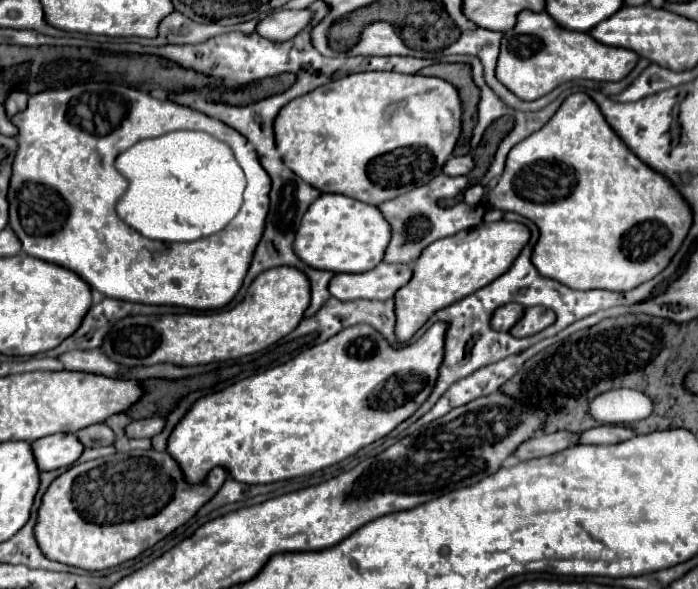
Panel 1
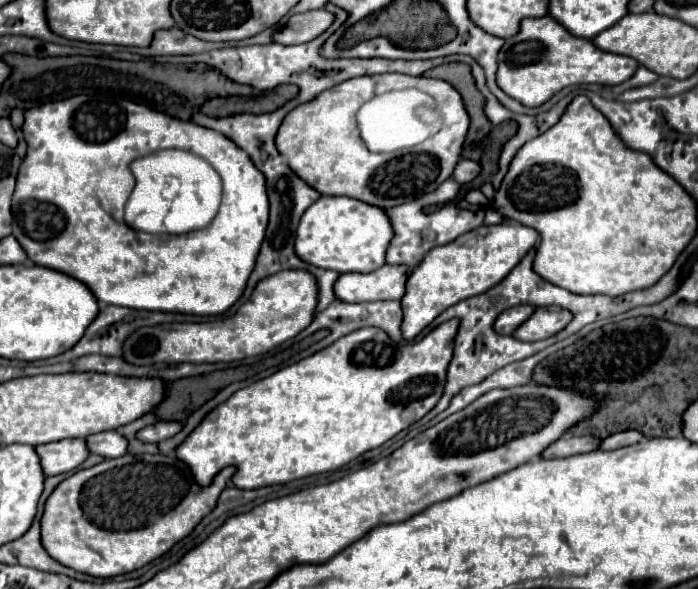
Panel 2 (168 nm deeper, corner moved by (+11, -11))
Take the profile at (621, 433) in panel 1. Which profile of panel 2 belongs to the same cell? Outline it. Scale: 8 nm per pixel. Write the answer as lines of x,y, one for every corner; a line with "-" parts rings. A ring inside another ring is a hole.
625,430
625,432
617,432
617,434
611,434
609,438
605,438
603,444
601,444
601,448
603,450
615,450
615,448
637,444
641,440
645,440
645,436
641,436
641,432
637,432
637,430

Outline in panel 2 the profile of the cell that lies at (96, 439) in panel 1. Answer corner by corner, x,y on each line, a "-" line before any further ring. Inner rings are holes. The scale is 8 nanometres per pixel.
107,430
87,436
87,446
93,454
101,454
103,458
119,458
127,454
129,440
117,430

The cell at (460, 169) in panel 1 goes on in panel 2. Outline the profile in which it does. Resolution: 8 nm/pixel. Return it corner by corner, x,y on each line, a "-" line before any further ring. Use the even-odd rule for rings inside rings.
461,160
453,172
453,178
459,182
459,184
467,184
471,182
477,174
481,172
481,166
473,160

